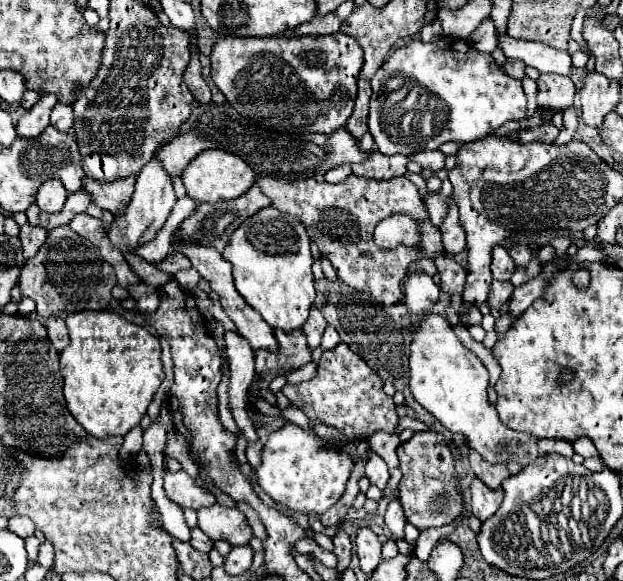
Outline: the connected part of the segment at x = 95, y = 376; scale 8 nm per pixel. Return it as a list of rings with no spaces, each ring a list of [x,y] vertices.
[[[77,312],[69,314],[67,330],[71,344],[61,352],[61,376],[63,376],[63,396],[73,418],[85,428],[87,434],[95,438],[105,436],[125,436],[131,428],[139,426],[147,412],[157,388],[161,386],[165,374],[161,366],[161,346],[159,338],[147,328],[131,324],[115,312]]]

